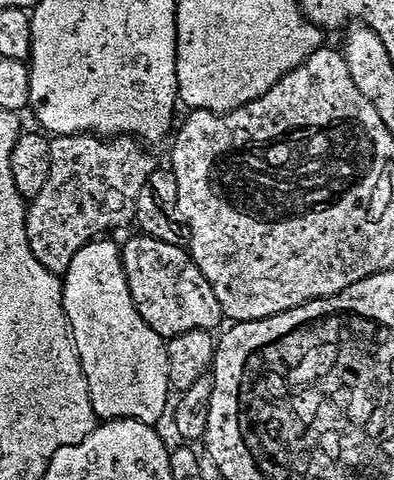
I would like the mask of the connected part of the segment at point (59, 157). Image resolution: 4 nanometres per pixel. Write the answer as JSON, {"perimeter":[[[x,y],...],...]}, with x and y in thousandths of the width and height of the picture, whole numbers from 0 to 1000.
{"perimeter":[[[180,277],[142,281],[127,292],[127,356],[107,398],[79,413],[66,427],[66,498],[76,506],[76,523],[117,565],[160,573],[178,556],[178,540],[218,506],[246,500],[254,473],[234,469],[234,292],[221,277]]]}

